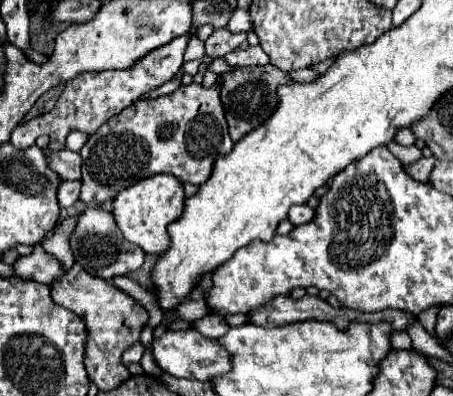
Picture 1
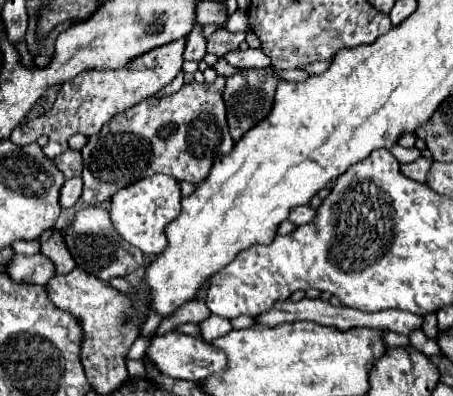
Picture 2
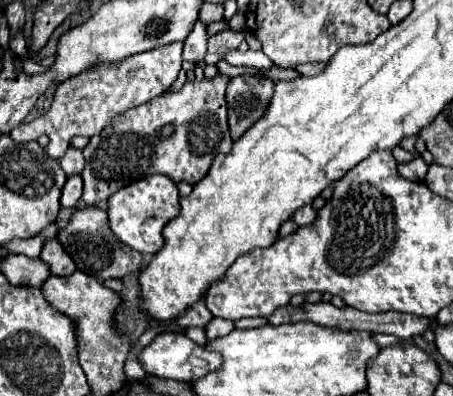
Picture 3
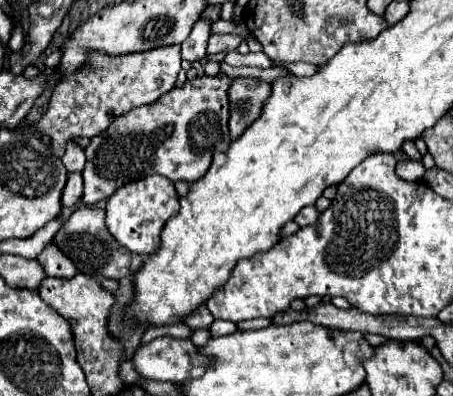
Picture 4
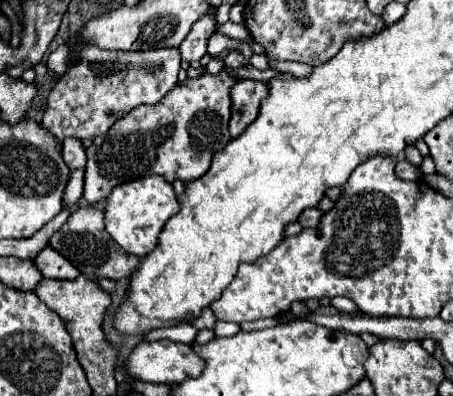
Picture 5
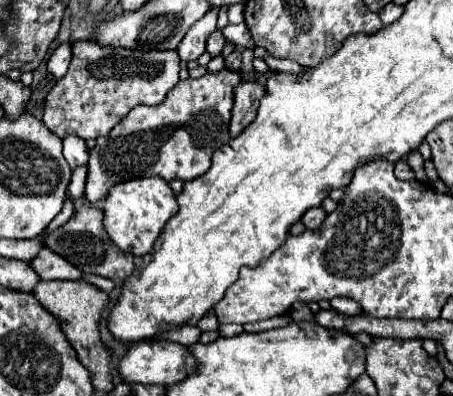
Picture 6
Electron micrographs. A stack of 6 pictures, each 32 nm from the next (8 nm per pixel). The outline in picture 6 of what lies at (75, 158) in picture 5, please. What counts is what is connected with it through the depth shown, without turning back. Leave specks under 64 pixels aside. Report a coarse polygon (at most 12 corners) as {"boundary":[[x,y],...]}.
{"boundary":[[78,136],[64,140],[64,158],[72,170],[88,162],[88,148]]}

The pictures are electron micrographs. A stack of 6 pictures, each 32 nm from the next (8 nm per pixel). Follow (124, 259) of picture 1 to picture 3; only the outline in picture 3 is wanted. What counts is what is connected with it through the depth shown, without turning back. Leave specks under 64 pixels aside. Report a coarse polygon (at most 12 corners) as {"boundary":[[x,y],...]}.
{"boundary":[[106,210],[72,214],[58,240],[98,280],[142,268],[142,254],[110,230]]}

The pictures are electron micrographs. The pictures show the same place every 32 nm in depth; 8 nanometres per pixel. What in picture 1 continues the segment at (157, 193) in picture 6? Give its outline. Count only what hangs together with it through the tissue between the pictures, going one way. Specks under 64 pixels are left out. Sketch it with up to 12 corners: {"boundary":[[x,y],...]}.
{"boundary":[[154,174],[122,190],[114,218],[146,254],[170,246],[184,184]]}

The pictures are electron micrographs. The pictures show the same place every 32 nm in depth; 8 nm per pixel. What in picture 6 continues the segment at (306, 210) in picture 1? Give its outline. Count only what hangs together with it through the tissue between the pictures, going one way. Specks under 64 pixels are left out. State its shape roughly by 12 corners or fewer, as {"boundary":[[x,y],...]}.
{"boundary":[[310,208],[300,220],[316,230],[326,218],[322,208]]}

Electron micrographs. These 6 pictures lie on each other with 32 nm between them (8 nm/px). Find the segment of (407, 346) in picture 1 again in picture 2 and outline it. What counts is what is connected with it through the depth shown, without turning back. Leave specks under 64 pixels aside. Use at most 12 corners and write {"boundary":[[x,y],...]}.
{"boundary":[[384,333],[382,339],[388,347],[407,347],[408,336]]}

